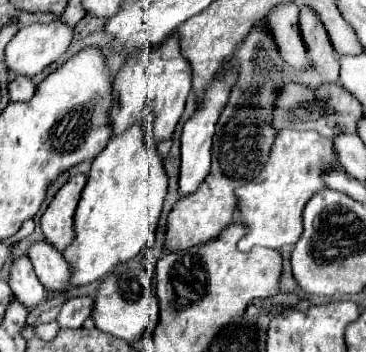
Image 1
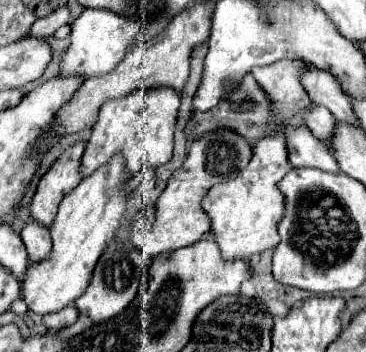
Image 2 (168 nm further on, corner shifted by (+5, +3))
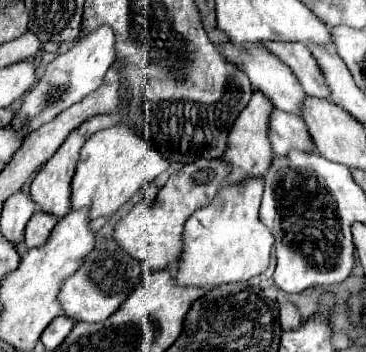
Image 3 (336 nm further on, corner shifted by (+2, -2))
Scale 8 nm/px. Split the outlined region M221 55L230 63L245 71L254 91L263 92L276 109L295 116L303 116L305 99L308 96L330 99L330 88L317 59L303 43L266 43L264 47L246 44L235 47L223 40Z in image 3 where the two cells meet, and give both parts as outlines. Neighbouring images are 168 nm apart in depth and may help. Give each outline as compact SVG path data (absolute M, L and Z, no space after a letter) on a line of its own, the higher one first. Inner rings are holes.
M223 40L221 55L230 63L238 66L245 71L249 77L251 87L254 91L263 92L276 109L287 112L295 116L303 116L305 99L308 94L305 93L299 81L293 74L291 68L283 64L277 56L273 55L266 47L256 47L254 44L246 44L243 47L235 47L230 41Z
M271 42L266 43L265 47L277 56L283 64L291 68L308 96L330 99L330 88L327 85L323 70L317 63L315 56L309 51L308 45Z

